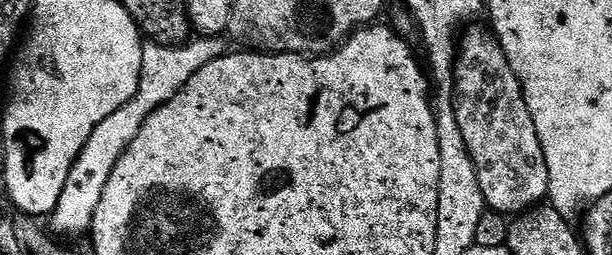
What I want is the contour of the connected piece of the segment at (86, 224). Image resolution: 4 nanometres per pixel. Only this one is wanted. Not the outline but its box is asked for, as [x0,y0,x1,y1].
[50,37,229,235]

